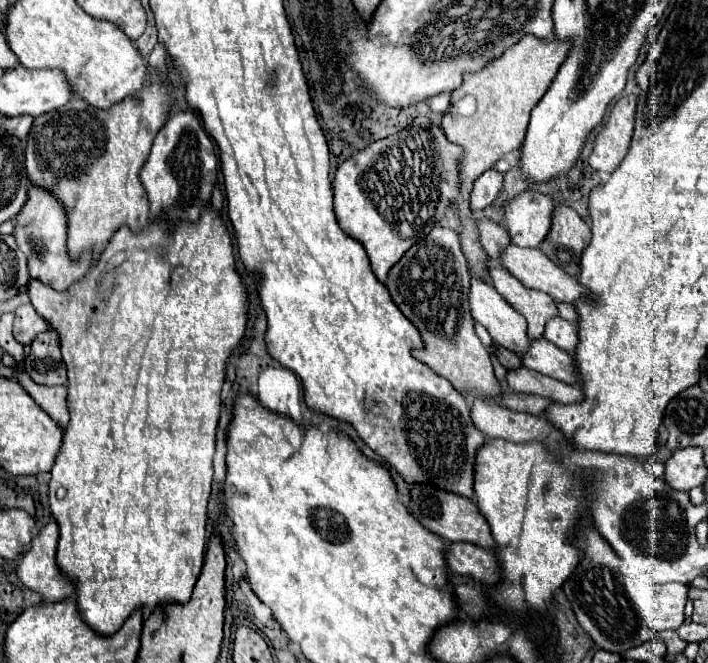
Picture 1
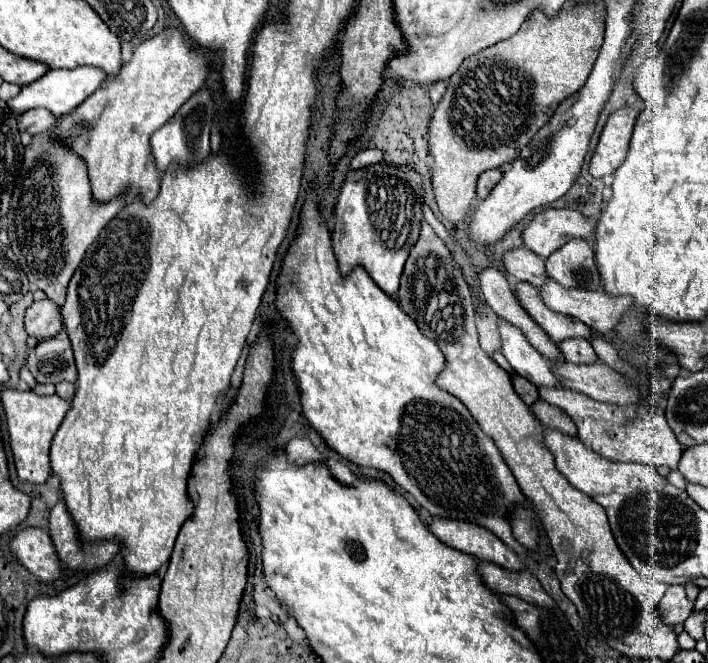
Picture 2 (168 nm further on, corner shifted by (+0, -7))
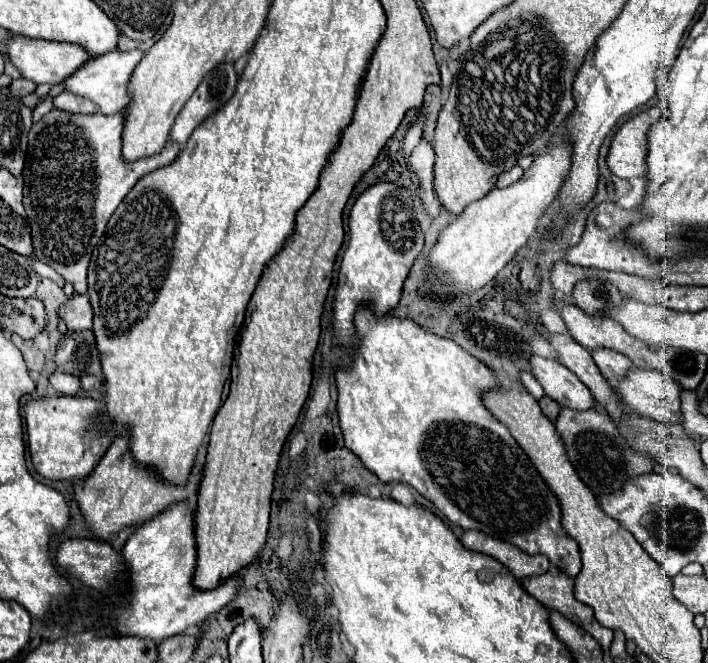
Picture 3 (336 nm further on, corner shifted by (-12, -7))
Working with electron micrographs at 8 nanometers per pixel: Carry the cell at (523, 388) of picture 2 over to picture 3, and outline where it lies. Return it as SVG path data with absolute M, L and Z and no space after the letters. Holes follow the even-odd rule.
M542 398L538 404L540 404L540 408L542 408L542 414L544 414L548 420L554 422L556 416L558 416L558 412L560 412L560 406L558 406L552 398L550 398L550 400L548 400L548 398Z

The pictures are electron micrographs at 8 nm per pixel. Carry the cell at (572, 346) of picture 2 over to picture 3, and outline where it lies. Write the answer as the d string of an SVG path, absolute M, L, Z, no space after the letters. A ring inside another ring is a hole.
M598 348L592 352L592 358L596 362L596 366L600 368L602 376L610 382L614 380L620 380L622 376L628 374L628 370L636 368L632 364L632 360L628 360L624 354L618 354L618 352L612 352L612 350L606 350L606 348Z

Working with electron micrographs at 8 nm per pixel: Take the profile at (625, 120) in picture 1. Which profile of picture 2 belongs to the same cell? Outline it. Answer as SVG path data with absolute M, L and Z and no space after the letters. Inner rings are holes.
M620 108L614 114L610 114L590 162L590 174L594 178L610 176L620 168L620 164L626 158L636 116L638 110L634 108Z

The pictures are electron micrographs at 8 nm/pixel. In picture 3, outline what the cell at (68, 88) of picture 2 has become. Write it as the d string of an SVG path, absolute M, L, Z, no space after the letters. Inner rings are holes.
M112 50L112 52L106 52L106 54L102 54L94 60L88 60L76 74L72 74L68 80L64 80L64 86L72 94L90 96L90 100L98 104L98 112L104 112L104 114L122 112L132 100L132 94L128 92L128 84L130 84L130 76L132 76L132 72L138 66L142 56L144 56L142 50L128 50L128 52Z

